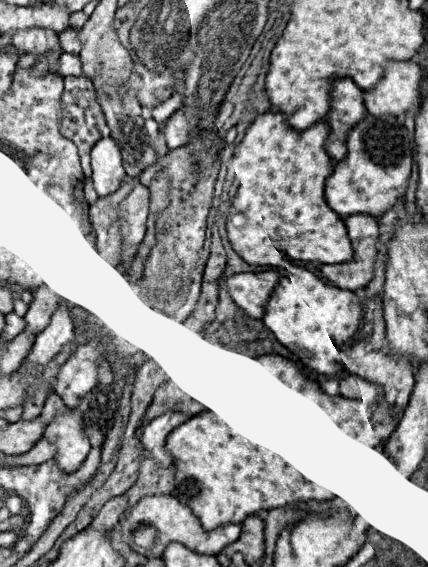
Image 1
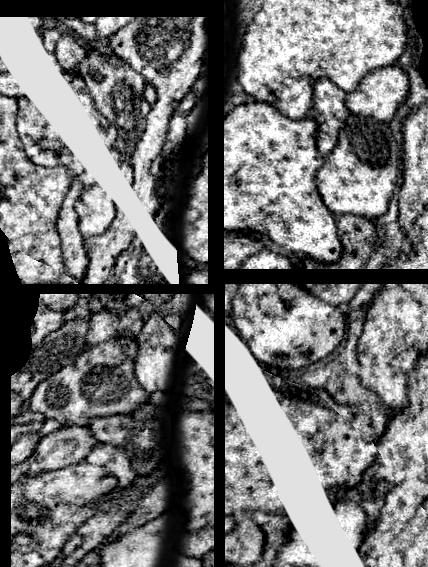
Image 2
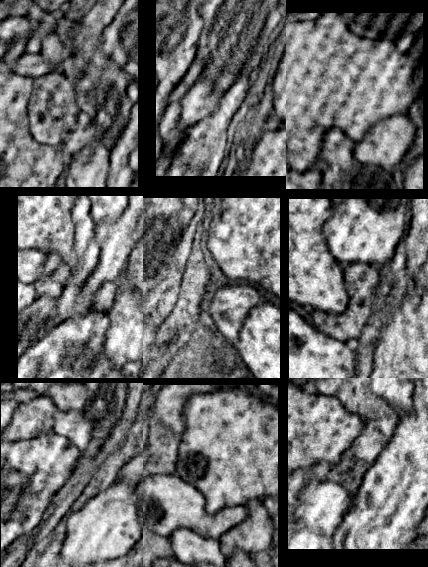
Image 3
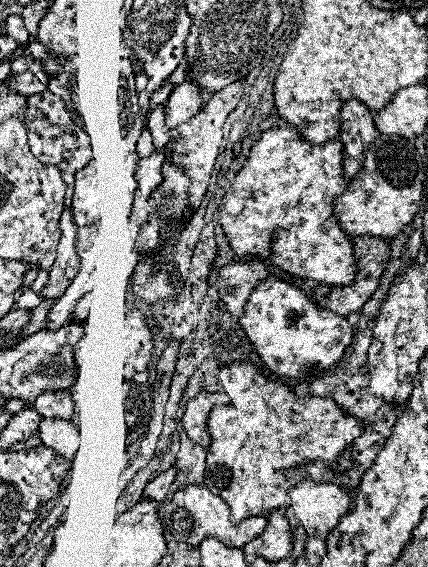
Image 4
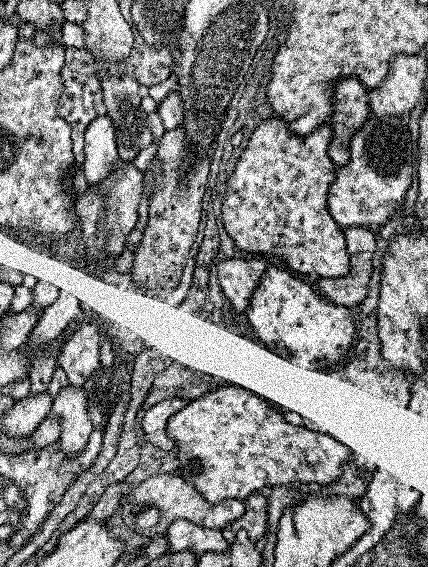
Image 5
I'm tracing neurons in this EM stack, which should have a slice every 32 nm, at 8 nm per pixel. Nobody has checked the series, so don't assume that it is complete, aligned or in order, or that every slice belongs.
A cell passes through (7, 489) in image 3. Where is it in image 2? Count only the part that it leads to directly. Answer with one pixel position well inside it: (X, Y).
(21, 533)

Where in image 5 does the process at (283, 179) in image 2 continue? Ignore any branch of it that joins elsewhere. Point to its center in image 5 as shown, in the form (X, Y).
(275, 204)

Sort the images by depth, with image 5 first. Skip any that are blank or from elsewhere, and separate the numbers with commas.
5, 1, 4, 3, 2

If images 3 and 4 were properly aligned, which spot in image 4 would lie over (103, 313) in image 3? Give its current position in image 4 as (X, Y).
(79, 322)

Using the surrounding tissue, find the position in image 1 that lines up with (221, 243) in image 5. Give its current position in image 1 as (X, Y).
(228, 259)

